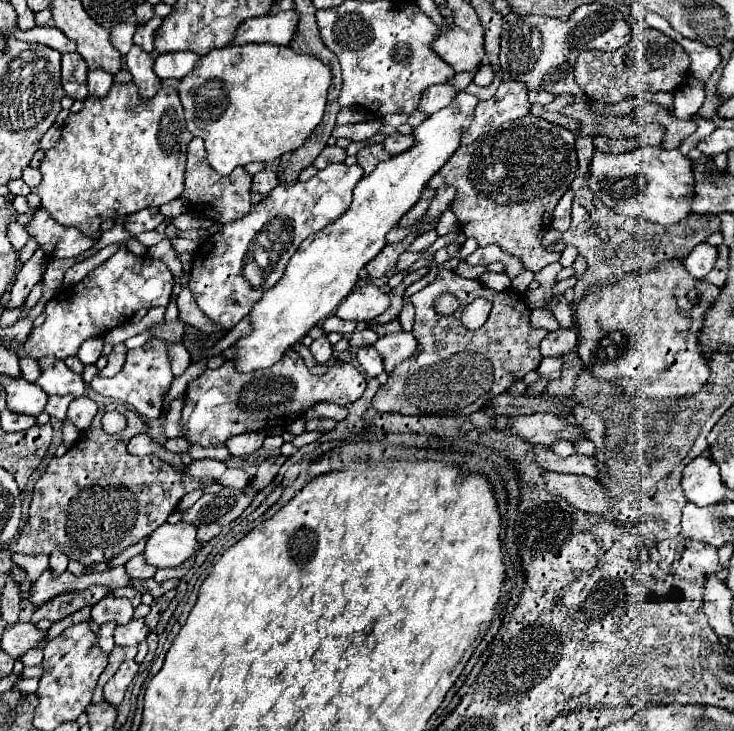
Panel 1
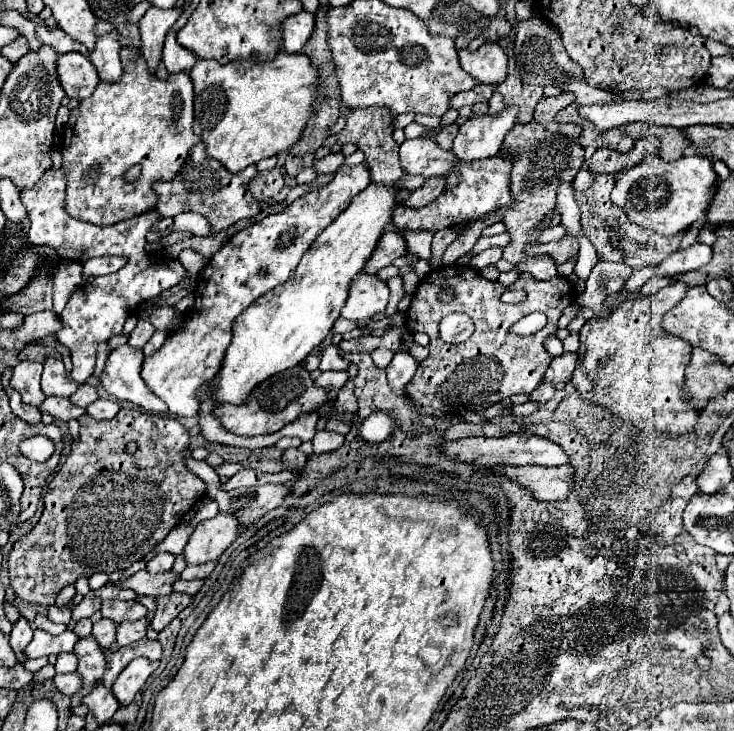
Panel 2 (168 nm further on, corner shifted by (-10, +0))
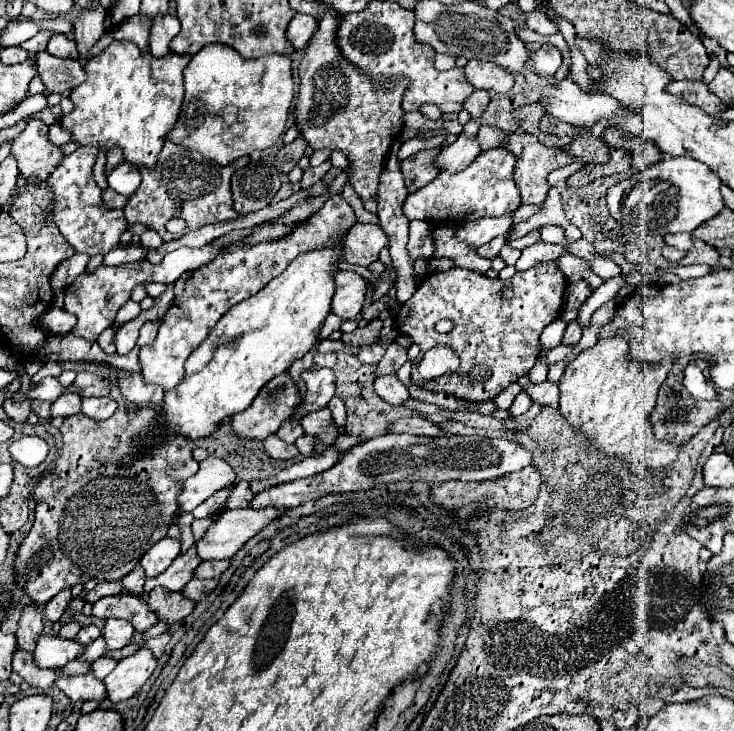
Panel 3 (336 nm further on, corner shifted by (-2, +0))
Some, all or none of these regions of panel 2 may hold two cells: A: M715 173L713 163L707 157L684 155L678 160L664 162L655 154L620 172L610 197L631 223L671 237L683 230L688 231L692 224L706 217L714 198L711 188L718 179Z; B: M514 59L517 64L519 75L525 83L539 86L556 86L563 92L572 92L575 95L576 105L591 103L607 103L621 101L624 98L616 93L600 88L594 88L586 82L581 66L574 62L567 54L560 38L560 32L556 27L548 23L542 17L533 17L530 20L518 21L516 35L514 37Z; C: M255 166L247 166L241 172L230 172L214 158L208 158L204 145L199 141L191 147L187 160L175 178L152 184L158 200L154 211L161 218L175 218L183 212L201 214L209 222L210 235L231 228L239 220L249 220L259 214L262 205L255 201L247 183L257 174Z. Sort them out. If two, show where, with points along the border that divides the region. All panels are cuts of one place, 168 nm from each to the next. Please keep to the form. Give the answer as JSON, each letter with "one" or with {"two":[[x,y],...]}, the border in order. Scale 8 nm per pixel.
{"A":"one","B":"one","C":"one"}

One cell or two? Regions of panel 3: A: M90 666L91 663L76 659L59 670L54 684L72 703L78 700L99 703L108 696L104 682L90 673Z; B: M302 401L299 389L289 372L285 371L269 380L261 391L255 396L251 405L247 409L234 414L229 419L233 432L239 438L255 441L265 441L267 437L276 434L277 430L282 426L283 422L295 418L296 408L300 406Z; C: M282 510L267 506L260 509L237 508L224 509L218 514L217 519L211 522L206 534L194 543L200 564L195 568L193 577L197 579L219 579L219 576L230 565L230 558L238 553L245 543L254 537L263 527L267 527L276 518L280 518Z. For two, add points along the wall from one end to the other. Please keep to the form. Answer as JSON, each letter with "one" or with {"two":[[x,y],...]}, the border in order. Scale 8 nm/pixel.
{"A":{"two":[[89,673],[69,676],[59,675]]},"B":"one","C":{"two":[[228,560],[212,558],[200,561]]}}

